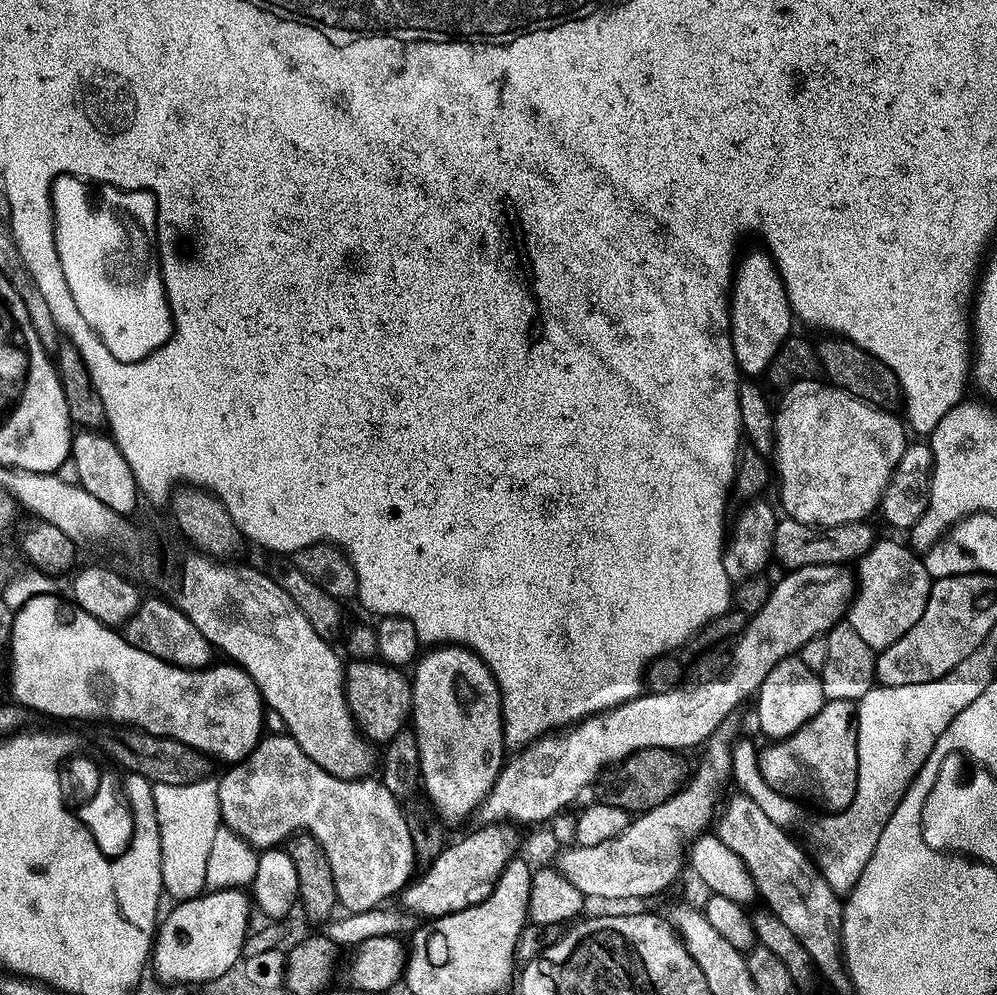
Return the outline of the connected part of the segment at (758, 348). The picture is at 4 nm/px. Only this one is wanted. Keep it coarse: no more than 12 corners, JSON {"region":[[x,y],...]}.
{"region":[[748,252],[728,302],[736,366],[767,373],[794,317],[776,262]]}

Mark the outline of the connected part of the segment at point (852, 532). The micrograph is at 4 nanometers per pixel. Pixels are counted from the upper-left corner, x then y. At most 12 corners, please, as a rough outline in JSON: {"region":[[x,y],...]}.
{"region":[[781,517],[773,559],[792,571],[853,563],[876,541],[869,521],[818,527]]}

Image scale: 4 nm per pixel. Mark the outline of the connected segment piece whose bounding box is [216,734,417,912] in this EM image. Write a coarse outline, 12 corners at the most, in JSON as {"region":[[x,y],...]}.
{"region":[[265,735],[216,785],[256,850],[318,838],[341,909],[395,897],[417,863],[379,779]]}

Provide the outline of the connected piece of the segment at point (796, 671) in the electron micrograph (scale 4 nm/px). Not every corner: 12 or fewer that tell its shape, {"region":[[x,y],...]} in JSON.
{"region":[[799,655],[780,660],[755,693],[769,741],[792,736],[825,702]]}

